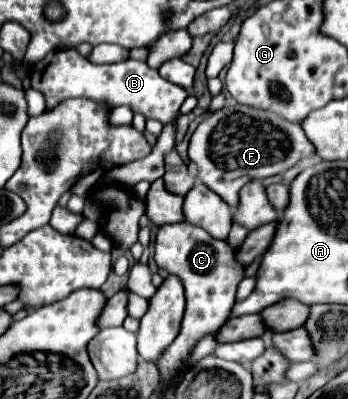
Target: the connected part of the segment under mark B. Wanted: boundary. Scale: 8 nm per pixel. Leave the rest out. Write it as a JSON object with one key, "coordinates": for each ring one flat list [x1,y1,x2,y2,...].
{"coordinates":[[67,50,67,52,57,52,49,56,49,64,37,66,31,74,31,86,39,92,45,94,47,108,55,108,61,100,65,98,91,98,91,100,105,100,111,108,115,106,131,106,133,112,145,114,145,118,155,118,163,124,171,122,177,118,179,108,183,100,189,96,187,90,181,90,181,86,173,86,173,82,165,82,165,78,159,76,157,70,149,68,147,62,137,62,133,58,127,58,117,64,107,64,107,66,97,66,85,60,79,52]]}

